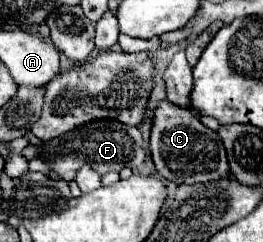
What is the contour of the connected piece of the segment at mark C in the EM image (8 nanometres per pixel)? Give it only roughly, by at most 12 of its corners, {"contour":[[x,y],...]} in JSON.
{"contour":[[162,101],[150,149],[176,185],[228,175],[216,131]]}

